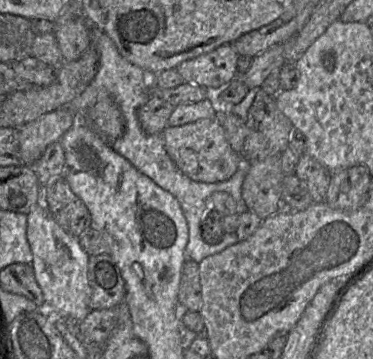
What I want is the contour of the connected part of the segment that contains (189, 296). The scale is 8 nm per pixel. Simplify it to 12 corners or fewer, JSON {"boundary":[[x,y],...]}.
{"boundary":[[186,259],[178,291],[181,316],[199,312],[201,301],[198,263]]}

